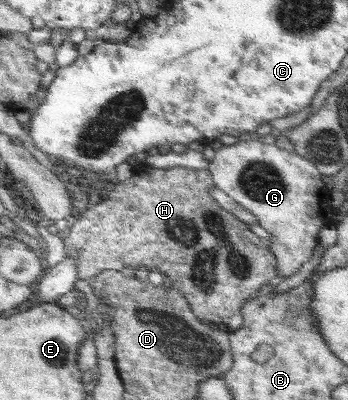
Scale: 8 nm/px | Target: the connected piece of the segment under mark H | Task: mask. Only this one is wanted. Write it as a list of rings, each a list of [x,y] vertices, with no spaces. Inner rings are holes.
[[[144,164],[133,168],[130,180],[115,181],[105,198],[95,206],[88,207],[82,217],[75,217],[65,234],[68,257],[72,256],[73,251],[79,251],[82,258],[79,261],[79,279],[91,281],[105,271],[123,271],[131,266],[135,270],[141,267],[147,270],[157,268],[171,280],[175,290],[189,299],[193,313],[203,323],[230,334],[237,332],[244,323],[239,313],[241,303],[251,293],[265,291],[269,281],[277,275],[277,261],[271,247],[265,247],[267,241],[261,241],[261,237],[255,235],[246,223],[221,207],[208,194],[209,190],[215,188],[214,182],[208,169],[157,169]],[[217,237],[221,237],[221,247],[215,247]]]

